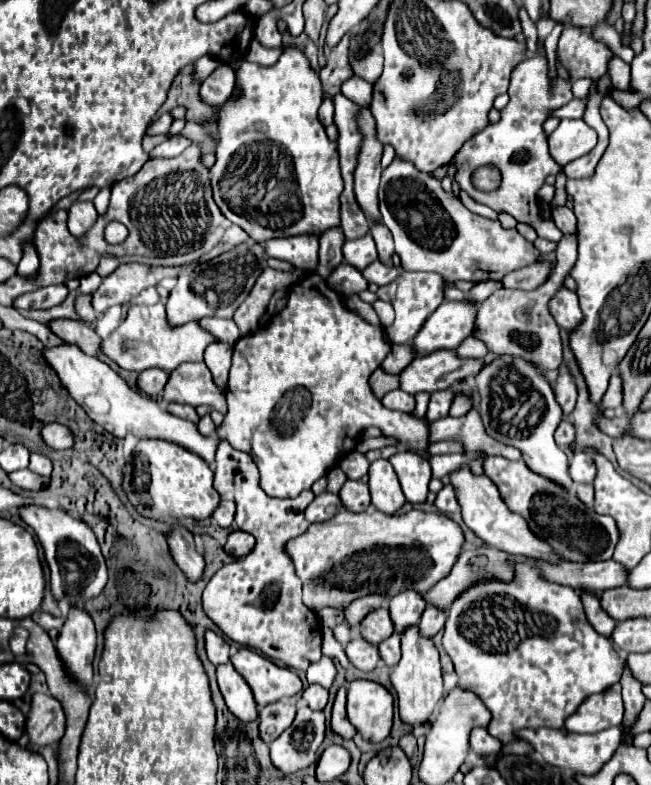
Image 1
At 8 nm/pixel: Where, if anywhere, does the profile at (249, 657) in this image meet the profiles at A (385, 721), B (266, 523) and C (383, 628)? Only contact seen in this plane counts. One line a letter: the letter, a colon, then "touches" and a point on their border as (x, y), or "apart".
A: apart
B: touches (251, 648)
C: apart

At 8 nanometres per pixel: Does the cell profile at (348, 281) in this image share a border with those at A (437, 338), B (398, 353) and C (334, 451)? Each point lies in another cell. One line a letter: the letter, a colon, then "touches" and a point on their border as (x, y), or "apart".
A: apart
B: apart
C: touches (334, 288)

